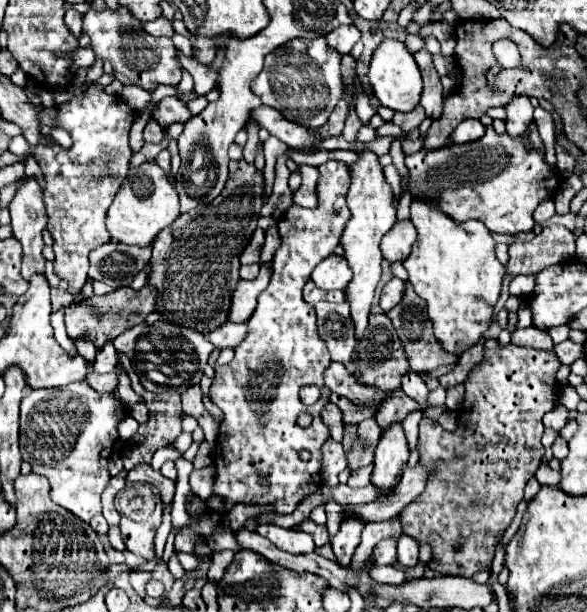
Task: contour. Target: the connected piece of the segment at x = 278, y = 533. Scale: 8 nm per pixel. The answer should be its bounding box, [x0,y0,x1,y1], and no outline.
[257,525,315,553]

